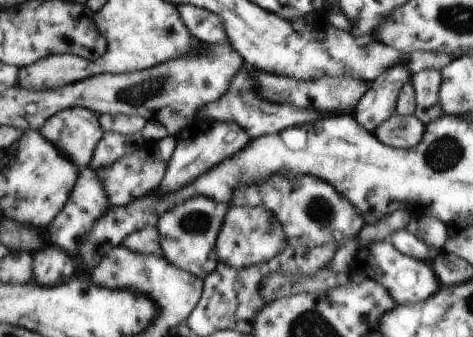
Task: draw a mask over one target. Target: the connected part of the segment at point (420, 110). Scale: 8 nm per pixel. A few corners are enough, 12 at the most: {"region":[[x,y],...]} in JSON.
{"region":[[425,69],[410,77],[415,116],[424,125],[442,114],[443,72]]}

